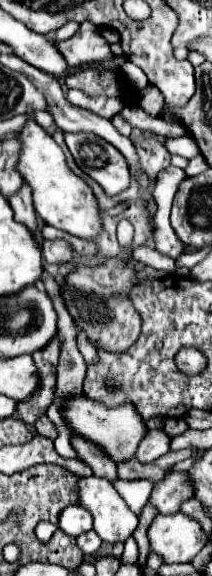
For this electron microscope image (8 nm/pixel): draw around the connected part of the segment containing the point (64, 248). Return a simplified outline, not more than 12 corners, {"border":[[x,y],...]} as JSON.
{"border":[[44,240],[44,260],[64,264],[74,256],[70,242]]}

